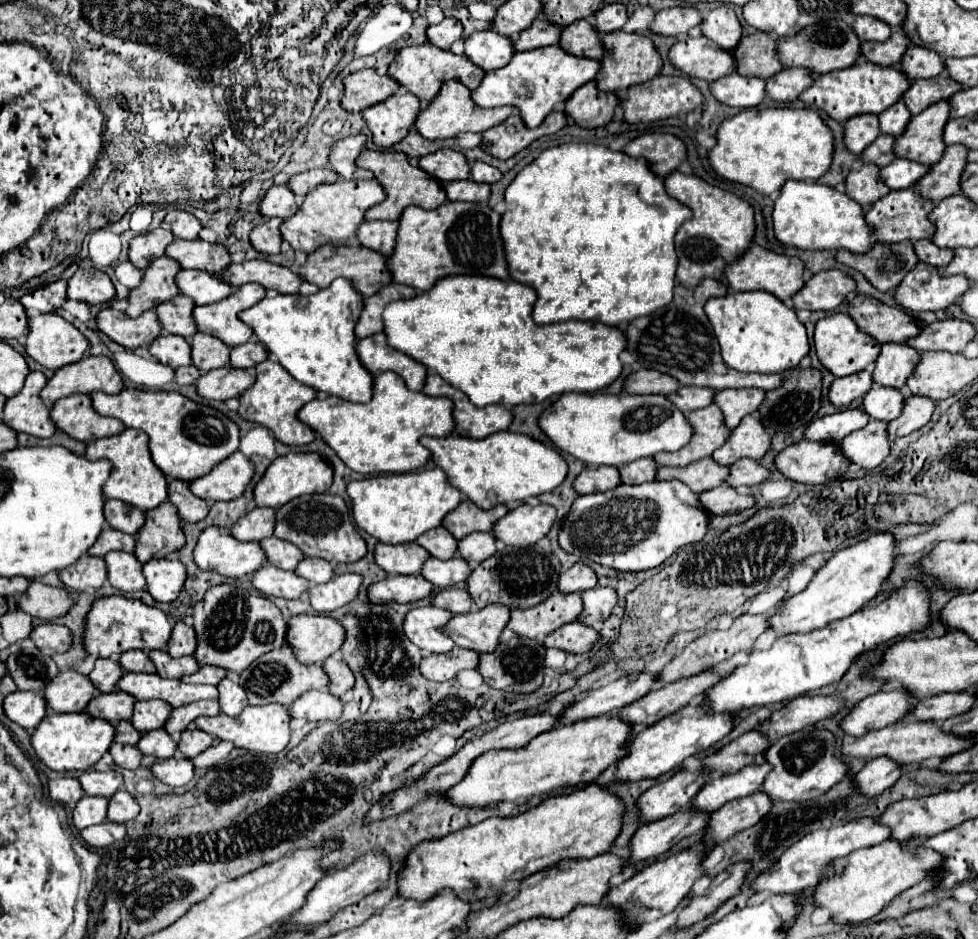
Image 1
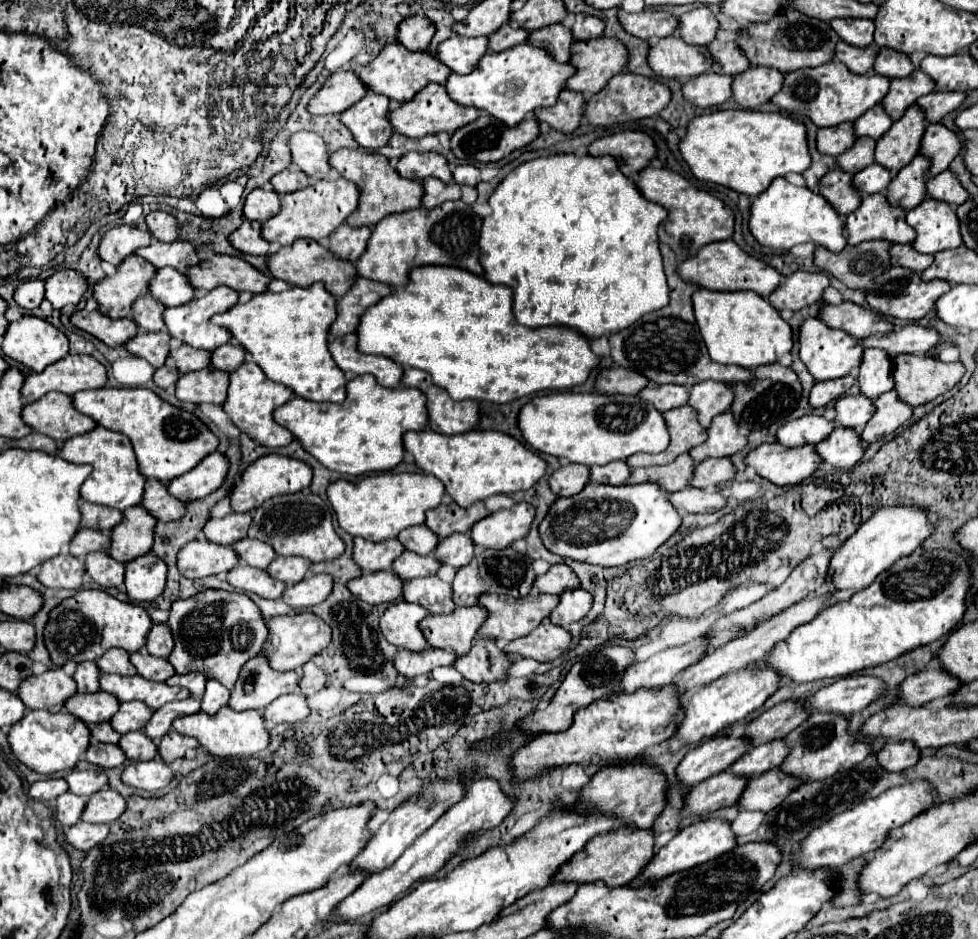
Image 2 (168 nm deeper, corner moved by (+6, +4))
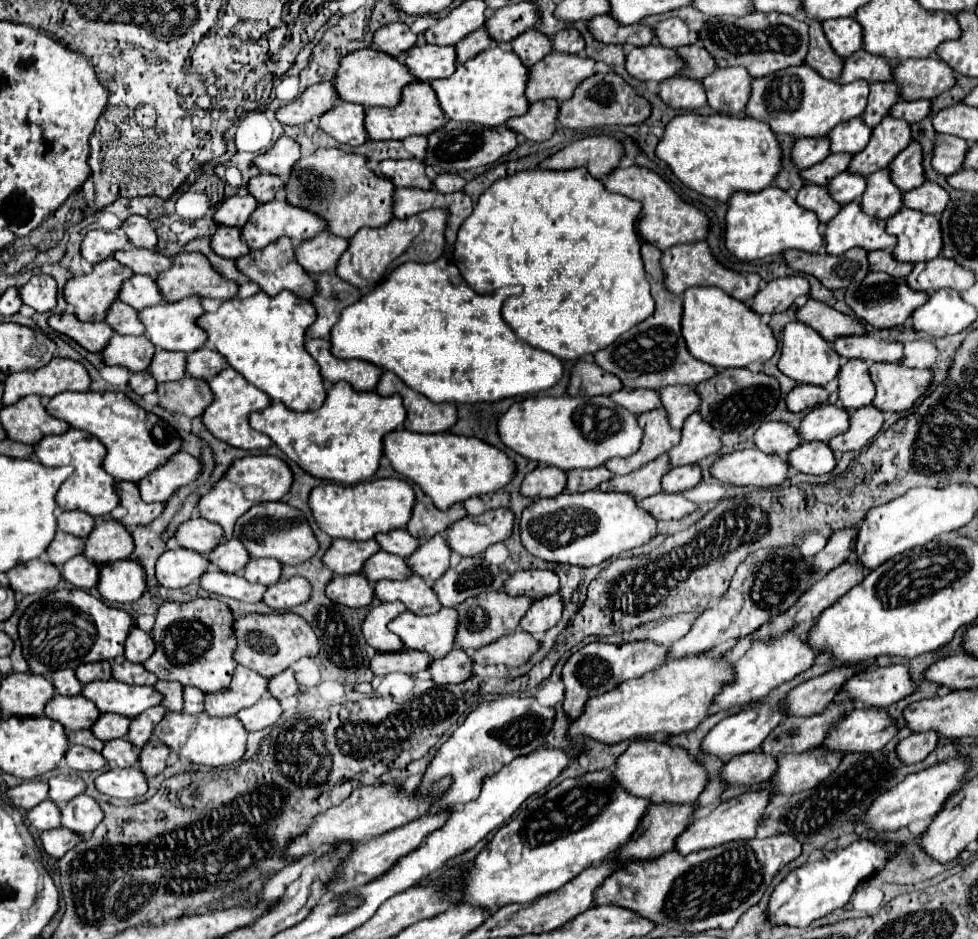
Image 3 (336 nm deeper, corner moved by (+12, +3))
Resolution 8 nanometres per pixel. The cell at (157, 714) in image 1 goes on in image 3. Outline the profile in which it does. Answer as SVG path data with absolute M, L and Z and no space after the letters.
M106 712L106 714L100 714L100 718L92 726L92 732L94 732L96 738L106 742L106 740L112 740L112 738L126 736L128 728L130 728L130 718Z

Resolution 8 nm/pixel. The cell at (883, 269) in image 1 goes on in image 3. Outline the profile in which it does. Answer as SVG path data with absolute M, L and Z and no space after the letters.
M850 248L840 256L788 250L784 258L792 270L816 276L830 290L844 290L868 274L868 252L864 248Z

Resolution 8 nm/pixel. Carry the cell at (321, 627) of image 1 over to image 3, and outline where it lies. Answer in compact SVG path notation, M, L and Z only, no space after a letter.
M292 612L282 614L248 614L236 620L234 624L236 636L238 636L238 650L236 650L236 662L252 668L254 672L262 676L276 676L284 672L290 664L304 656L316 656L318 654L318 638L312 632L312 626L302 620L302 616Z

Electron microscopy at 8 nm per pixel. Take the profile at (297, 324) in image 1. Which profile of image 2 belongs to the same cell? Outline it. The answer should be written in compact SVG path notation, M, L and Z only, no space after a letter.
M314 283L310 287L294 287L282 293L258 293L246 305L234 305L226 313L214 315L212 323L226 327L230 335L252 355L252 361L270 377L274 383L282 383L292 389L294 395L300 395L308 401L330 401L342 403L346 399L346 375L334 363L328 351L328 327L336 319L336 297L330 295L322 283Z

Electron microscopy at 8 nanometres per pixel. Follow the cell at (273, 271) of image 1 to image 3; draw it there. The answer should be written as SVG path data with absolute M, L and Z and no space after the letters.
M182 252L178 256L174 256L174 264L168 272L160 272L156 276L160 288L164 290L164 300L170 300L170 302L176 302L176 300L182 300L186 296L192 296L192 294L198 294L202 298L222 298L222 300L230 300L238 294L238 282L234 280L228 280L224 278L218 270L214 270L214 266L210 264L210 260L200 254L200 252Z

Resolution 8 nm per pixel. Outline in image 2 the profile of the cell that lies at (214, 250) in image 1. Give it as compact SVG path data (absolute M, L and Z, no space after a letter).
M152 241L148 247L142 247L140 251L136 251L136 255L152 263L156 269L174 267L178 271L186 271L186 267L192 267L200 261L196 257L194 245L190 245L188 241L174 241L174 243Z

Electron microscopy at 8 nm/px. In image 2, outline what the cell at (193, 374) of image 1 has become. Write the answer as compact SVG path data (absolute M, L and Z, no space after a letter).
M162 365L160 369L154 371L154 383L162 389L174 385L178 379L178 369L174 365Z

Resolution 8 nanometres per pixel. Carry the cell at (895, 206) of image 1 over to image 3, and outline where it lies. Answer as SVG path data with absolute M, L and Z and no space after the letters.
M850 202L828 222L824 232L826 252L844 254L848 248L860 246L872 250L894 250L896 236L886 232L886 220L868 216L860 202Z

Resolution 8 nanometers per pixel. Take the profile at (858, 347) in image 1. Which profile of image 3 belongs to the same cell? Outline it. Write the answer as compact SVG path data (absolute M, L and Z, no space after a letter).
M796 320L786 324L782 332L782 356L778 362L778 368L794 378L796 382L802 384L816 384L816 386L826 386L832 378L838 376L840 372L840 356L834 352L832 344L826 342L816 330L812 330L808 324Z

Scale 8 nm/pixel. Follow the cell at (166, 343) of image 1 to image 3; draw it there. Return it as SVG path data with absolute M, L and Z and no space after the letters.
M114 334L108 346L102 350L102 358L108 366L126 366L132 372L142 372L152 362L156 348L148 336L120 336Z

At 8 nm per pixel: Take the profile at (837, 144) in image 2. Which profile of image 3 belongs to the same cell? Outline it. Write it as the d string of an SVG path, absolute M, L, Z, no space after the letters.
M828 136L818 138L798 138L792 148L794 162L804 170L808 166L814 166L822 162L830 154L830 142Z

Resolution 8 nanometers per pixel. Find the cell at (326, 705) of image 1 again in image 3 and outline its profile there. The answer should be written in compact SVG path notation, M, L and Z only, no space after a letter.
M264 696L258 700L258 704L240 710L236 716L242 720L242 724L244 724L244 728L248 728L248 732L254 732L254 730L262 730L262 728L278 722L282 712L284 710L274 696L268 696L268 698Z

